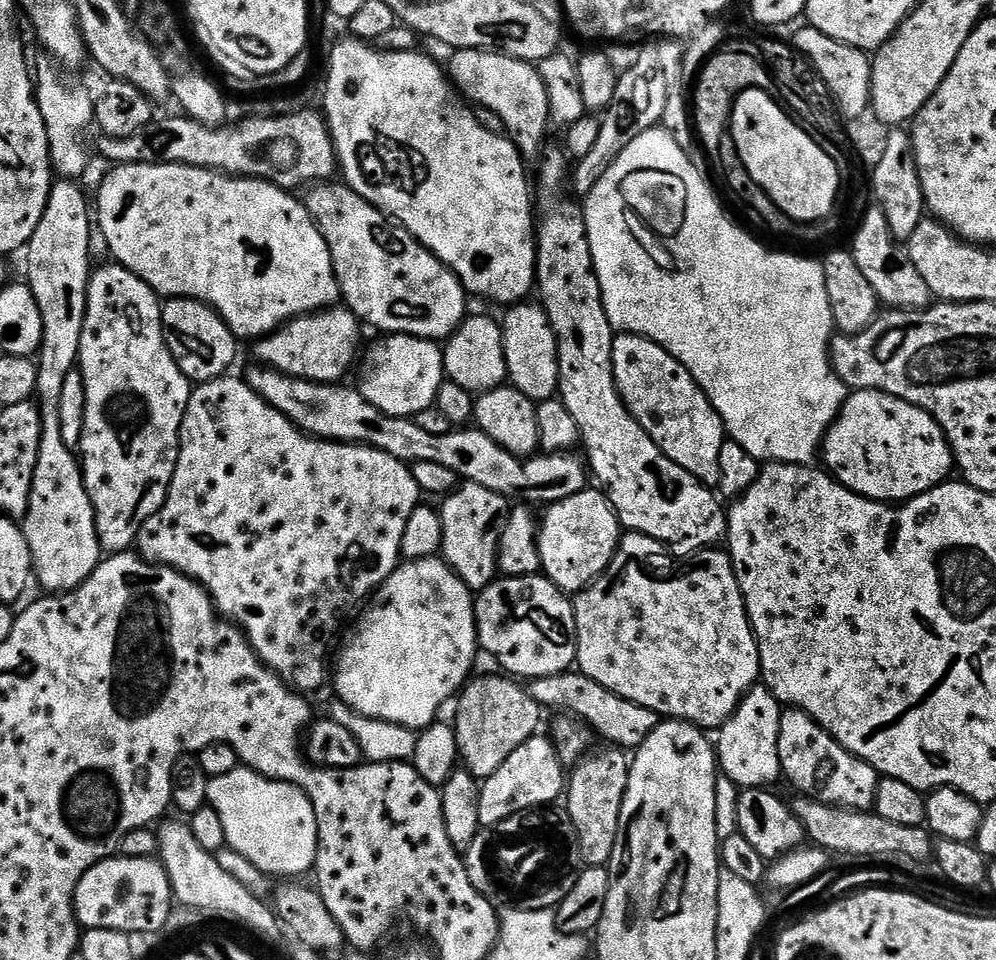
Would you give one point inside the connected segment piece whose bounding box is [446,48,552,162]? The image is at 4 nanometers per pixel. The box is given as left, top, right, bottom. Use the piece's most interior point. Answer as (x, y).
(513, 88)

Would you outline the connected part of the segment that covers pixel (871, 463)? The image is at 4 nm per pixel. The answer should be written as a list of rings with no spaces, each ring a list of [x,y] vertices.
[[[873,388],[856,390],[824,435],[822,464],[844,488],[881,502],[907,502],[945,483],[954,472],[952,448],[929,412]]]

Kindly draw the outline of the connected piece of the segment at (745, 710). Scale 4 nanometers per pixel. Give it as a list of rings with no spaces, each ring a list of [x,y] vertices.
[[[762,682],[751,688],[734,710],[732,717],[718,730],[714,747],[718,768],[730,778],[737,788],[767,788],[781,779],[780,759],[778,758],[778,722],[782,705],[778,698]]]

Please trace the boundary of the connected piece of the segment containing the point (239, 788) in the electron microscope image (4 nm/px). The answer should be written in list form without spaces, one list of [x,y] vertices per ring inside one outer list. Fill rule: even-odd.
[[[243,766],[235,768],[230,774],[225,776],[213,776],[208,781],[208,804],[215,810],[222,820],[222,827],[225,830],[225,842],[227,847],[233,848],[238,854],[242,854],[242,858],[250,858],[250,862],[254,866],[258,866],[258,870],[267,874],[269,877],[288,876],[284,878],[300,878],[303,872],[311,873],[316,863],[316,850],[318,847],[318,822],[314,814],[314,806],[310,802],[310,798],[301,788],[296,788],[292,784],[283,784],[277,780],[267,780],[264,776],[259,776],[257,772]]]

